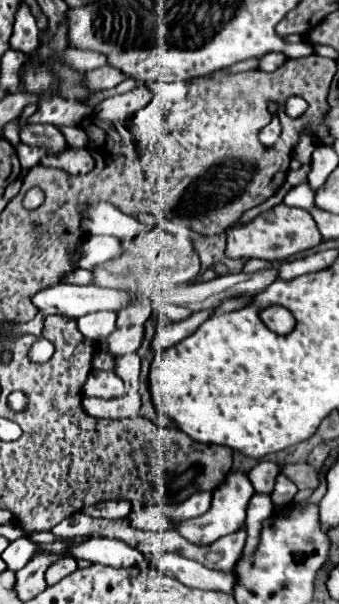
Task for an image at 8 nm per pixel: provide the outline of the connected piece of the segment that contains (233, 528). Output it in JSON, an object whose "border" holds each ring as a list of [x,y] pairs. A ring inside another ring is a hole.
{"border":[[[229,472],[223,486],[219,486],[213,492],[213,504],[211,504],[209,512],[199,518],[193,518],[191,522],[183,522],[183,526],[179,526],[179,534],[183,534],[187,540],[191,540],[195,544],[211,544],[211,542],[219,540],[221,536],[241,530],[245,524],[245,510],[247,510],[251,496],[253,496],[253,490],[251,490],[251,482],[249,482],[247,474]]]}

